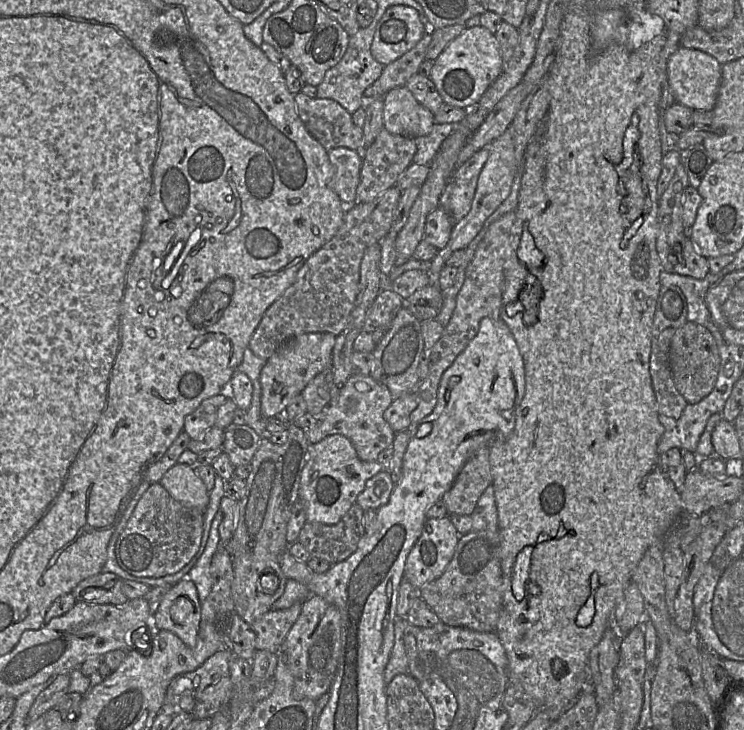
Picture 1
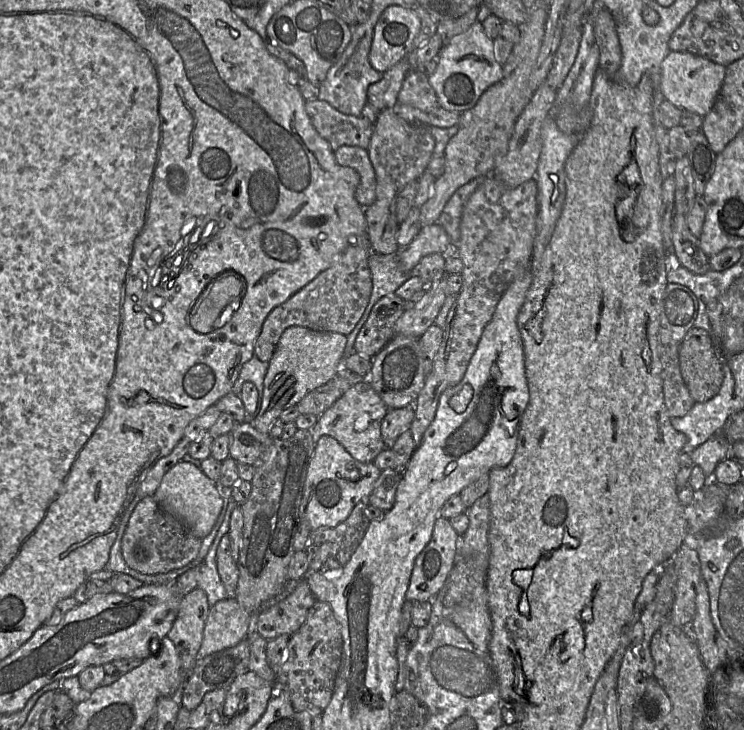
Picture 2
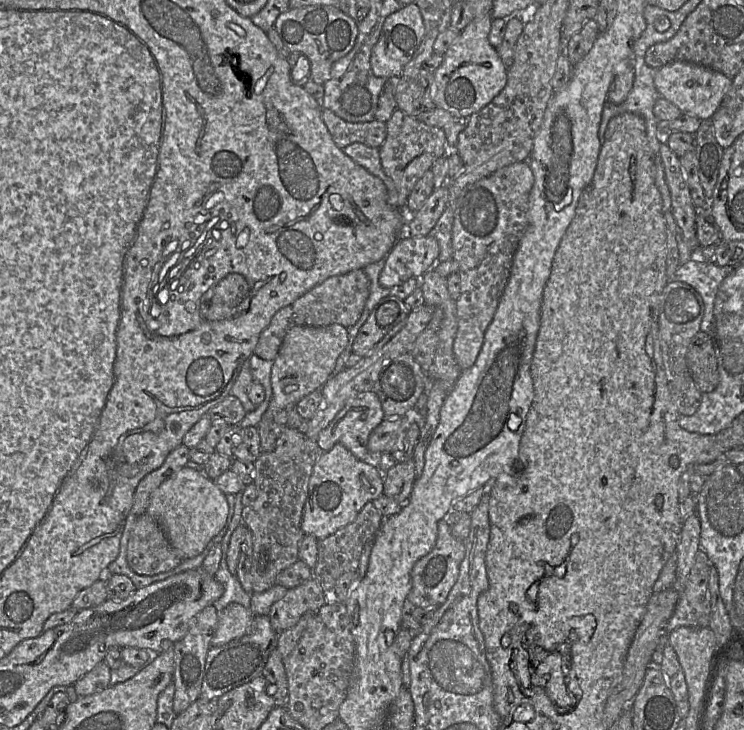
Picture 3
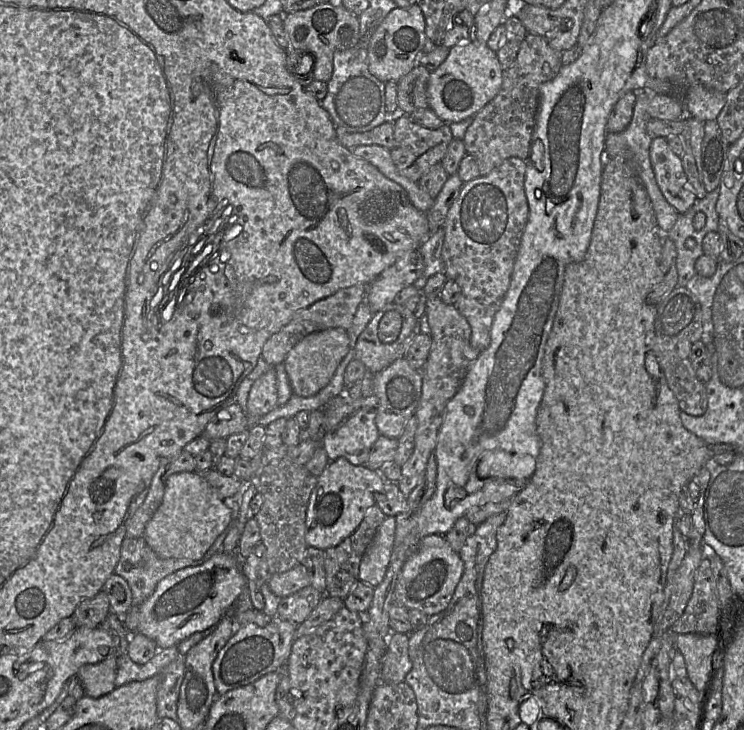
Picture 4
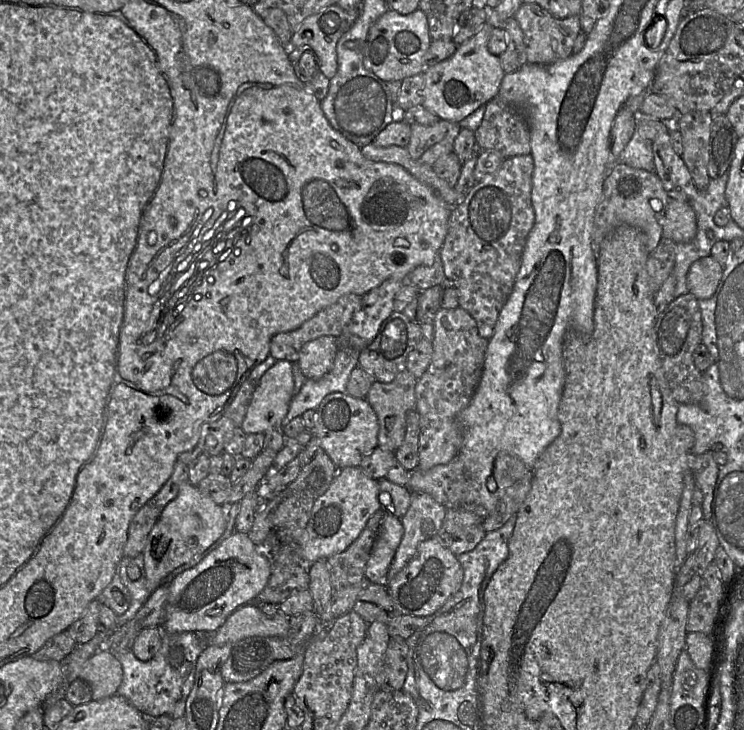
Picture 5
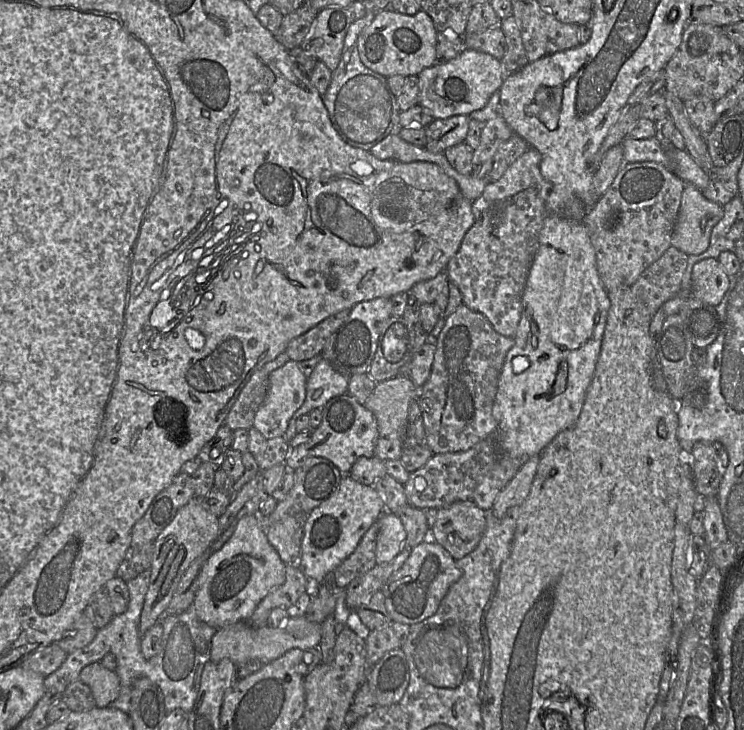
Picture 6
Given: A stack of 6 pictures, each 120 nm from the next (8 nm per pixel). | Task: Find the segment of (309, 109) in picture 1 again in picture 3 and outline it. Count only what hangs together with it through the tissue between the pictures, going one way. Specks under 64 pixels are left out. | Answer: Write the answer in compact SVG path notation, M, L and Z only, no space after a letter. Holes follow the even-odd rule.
M327 108L322 109L322 119L333 141L341 149L356 142L379 148L387 136L386 123L376 119L370 122L349 122Z

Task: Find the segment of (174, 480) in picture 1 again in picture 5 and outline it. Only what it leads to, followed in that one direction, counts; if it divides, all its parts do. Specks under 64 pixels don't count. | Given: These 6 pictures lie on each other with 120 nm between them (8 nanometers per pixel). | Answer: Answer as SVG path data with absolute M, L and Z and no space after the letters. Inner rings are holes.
M190 482L181 484L177 497L166 505L148 535L143 551L147 588L155 591L176 568L209 549L224 533L227 521L224 505L216 504Z

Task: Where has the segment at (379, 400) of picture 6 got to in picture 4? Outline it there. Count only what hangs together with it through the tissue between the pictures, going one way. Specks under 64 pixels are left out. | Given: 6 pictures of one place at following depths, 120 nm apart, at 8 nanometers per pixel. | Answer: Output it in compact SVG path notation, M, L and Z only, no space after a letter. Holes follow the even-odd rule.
M400 358L375 374L374 395L378 398L376 425L380 435L398 439L407 421L414 416L422 393L421 370L413 368L408 360Z

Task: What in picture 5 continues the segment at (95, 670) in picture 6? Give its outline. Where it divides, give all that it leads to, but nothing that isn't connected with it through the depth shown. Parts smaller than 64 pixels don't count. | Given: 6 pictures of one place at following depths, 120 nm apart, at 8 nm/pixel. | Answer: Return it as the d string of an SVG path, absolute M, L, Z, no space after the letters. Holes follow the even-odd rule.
M98 651L83 665L79 678L88 683L92 700L101 700L117 694L123 678L119 660L108 651Z

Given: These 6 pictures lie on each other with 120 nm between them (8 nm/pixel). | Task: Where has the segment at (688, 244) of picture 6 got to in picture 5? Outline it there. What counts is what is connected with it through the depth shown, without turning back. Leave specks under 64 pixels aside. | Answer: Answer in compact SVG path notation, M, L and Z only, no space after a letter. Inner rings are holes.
M671 199L661 220L663 237L675 243L694 241L698 232L694 209L686 201Z

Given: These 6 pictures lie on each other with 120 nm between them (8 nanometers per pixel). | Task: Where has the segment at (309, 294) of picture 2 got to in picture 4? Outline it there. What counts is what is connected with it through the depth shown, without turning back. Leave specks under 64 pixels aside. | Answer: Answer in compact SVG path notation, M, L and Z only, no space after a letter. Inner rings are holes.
M357 284L342 288L336 293L316 301L309 307L297 311L291 321L264 343L261 356L272 367L283 363L290 350L305 336L329 328L349 329L359 304L365 297L366 285Z

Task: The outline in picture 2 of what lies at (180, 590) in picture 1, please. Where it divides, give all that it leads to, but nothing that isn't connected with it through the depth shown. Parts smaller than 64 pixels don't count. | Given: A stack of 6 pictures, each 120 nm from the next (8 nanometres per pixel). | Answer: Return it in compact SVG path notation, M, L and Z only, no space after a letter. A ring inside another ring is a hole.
M198 587L193 589L181 598L177 617L167 635L178 652L186 677L197 663L210 608L206 593Z

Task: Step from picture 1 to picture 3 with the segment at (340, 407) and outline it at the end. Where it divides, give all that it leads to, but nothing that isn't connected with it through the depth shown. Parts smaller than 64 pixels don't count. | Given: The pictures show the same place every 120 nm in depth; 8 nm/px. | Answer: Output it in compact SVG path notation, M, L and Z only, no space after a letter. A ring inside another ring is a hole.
M374 391L366 392L348 402L340 410L329 425L318 436L317 444L324 452L333 448L335 444L345 446L356 458L373 466L378 465L378 457L368 450L368 440L371 432L385 419L379 397Z

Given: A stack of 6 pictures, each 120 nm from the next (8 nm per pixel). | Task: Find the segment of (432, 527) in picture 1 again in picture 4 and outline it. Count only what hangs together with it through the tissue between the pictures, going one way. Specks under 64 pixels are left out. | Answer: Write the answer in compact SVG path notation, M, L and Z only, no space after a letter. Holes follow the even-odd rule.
M430 534L423 537L406 560L395 587L395 603L417 609L431 616L444 610L452 599L463 574L464 562L445 536Z

